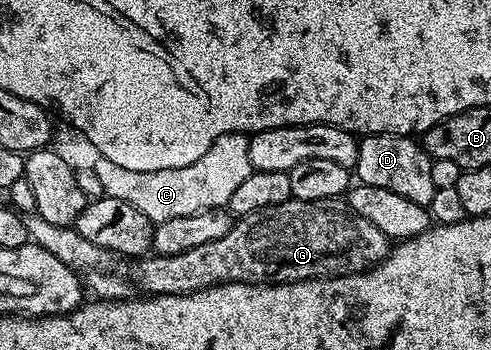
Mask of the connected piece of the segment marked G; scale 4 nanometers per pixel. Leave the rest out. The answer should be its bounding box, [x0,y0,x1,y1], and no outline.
[132,198,391,296]

